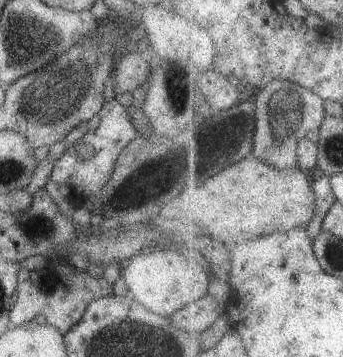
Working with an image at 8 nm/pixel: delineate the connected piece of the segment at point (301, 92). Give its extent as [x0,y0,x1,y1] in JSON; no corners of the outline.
[252,81,327,170]

